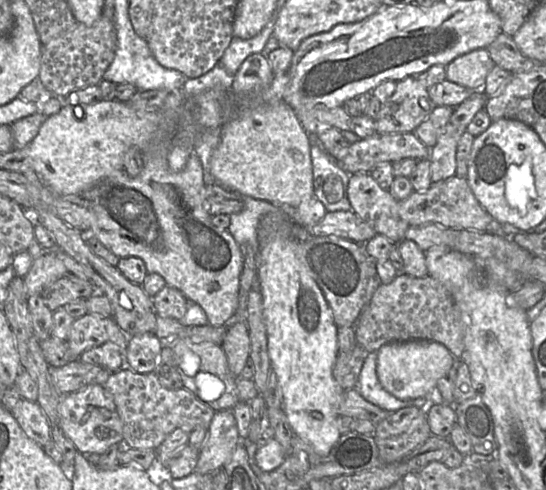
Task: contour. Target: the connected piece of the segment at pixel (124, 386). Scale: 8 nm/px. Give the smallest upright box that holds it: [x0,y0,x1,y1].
[96,367,216,470]

